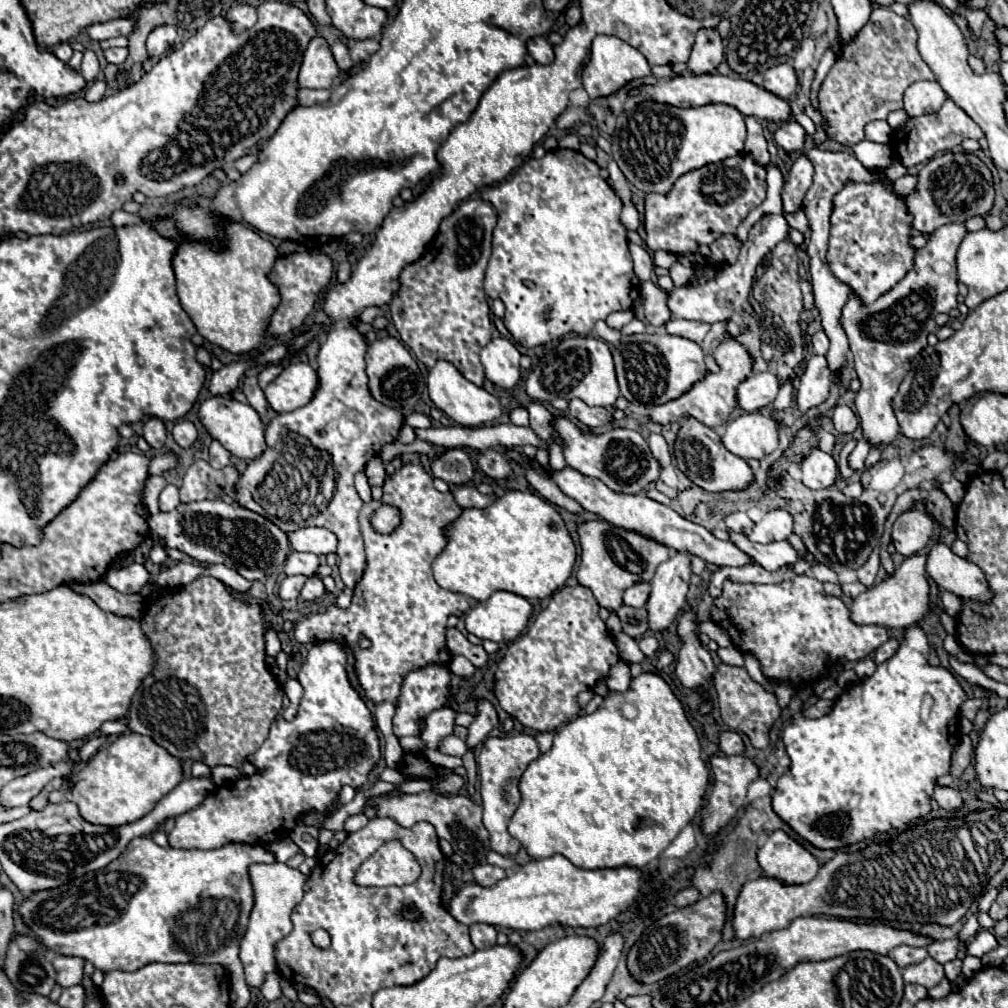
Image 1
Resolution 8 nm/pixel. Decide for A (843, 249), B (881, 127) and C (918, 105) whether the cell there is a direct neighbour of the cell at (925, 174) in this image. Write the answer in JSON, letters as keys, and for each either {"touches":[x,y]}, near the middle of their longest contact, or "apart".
{"A":{"touches":[908,214]},"B":"apart","C":"apart"}

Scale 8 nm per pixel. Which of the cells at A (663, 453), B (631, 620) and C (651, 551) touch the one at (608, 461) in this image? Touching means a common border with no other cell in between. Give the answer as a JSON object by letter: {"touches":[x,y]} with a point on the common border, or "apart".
{"A":{"touches":[652,452]},"B":"apart","C":"apart"}

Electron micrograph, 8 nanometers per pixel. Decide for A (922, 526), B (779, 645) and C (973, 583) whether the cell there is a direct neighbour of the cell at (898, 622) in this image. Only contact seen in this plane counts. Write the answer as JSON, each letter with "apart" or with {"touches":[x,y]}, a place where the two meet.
{"A":{"touches":[916,553]},"B":{"touches":[864,624]},"C":{"touches":[926,563]}}

